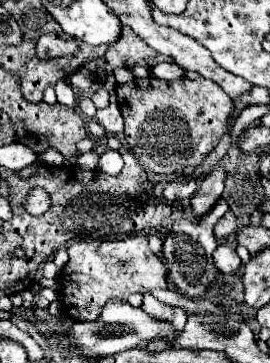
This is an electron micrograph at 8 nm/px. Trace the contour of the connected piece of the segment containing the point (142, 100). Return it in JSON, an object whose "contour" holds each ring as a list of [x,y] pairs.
{"contour":[[[150,75],[126,85],[116,85],[116,95],[130,151],[146,169],[158,175],[172,175],[182,173],[184,167],[198,167],[226,135],[230,117],[234,115],[234,101],[220,85],[204,77],[196,81],[186,77],[162,81]]]}

